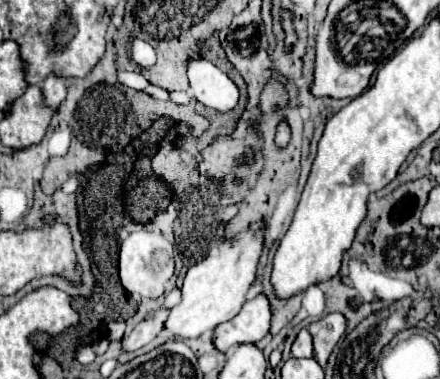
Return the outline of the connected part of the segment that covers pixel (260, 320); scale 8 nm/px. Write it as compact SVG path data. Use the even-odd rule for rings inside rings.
M256 295L254 299L244 303L240 313L232 321L216 327L212 335L216 351L226 353L234 345L260 341L268 333L270 315L270 301L264 295Z

